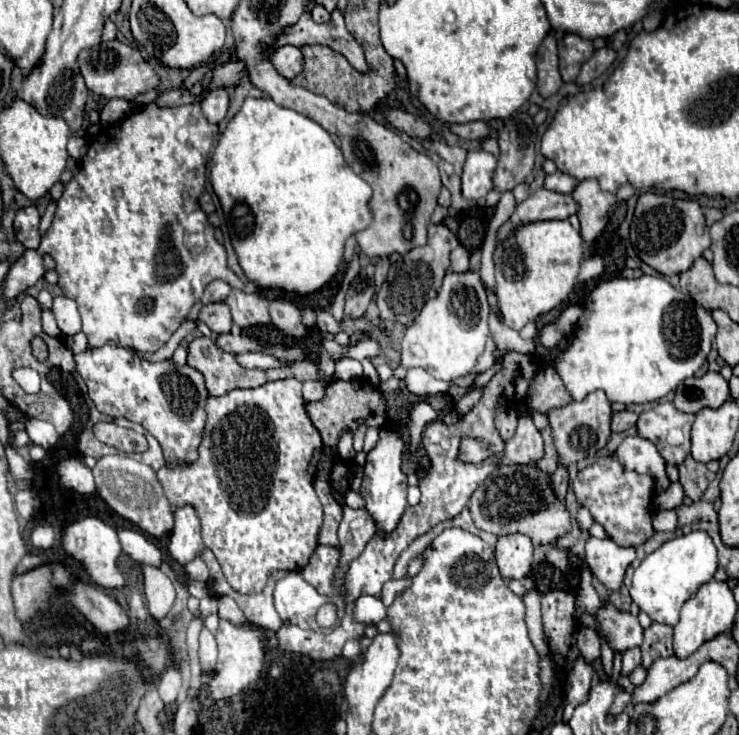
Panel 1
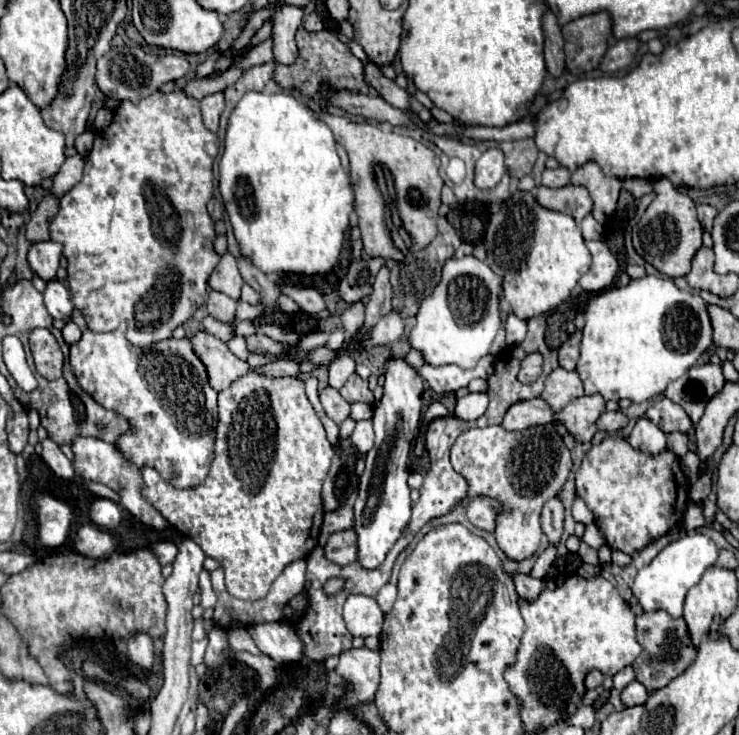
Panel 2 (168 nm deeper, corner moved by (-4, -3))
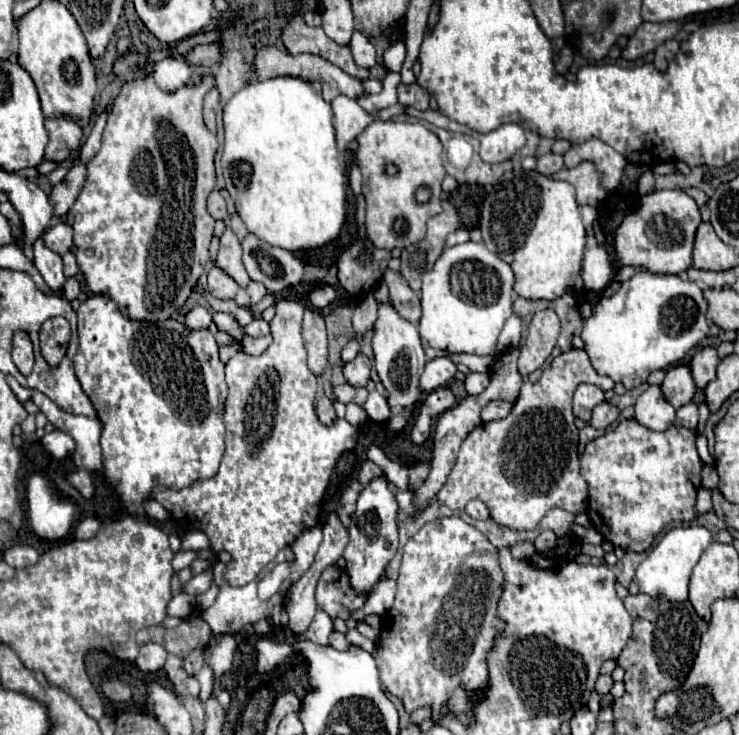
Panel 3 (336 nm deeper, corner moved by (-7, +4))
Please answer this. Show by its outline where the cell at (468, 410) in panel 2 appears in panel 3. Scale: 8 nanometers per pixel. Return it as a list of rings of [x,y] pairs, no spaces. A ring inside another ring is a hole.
[[[471,372],[465,378],[465,388],[469,394],[481,394],[489,384],[489,374],[479,374],[479,372]]]

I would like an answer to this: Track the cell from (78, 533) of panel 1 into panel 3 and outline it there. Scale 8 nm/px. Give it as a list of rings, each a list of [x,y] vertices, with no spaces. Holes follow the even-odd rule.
[[[85,517],[81,519],[74,528],[74,537],[78,540],[87,540],[87,538],[93,538],[95,532],[99,530],[101,522],[96,517]]]

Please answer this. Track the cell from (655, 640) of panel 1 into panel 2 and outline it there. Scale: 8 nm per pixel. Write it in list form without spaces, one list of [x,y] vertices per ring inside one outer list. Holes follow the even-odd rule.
[[[664,611],[644,613],[644,615],[636,617],[636,635],[638,635],[638,641],[644,651],[640,653],[640,657],[636,657],[632,667],[636,669],[636,679],[648,691],[662,689],[674,677],[678,677],[686,667],[690,667],[692,661],[696,659],[696,649],[688,637],[688,629],[686,629],[686,623],[682,617],[672,619]]]

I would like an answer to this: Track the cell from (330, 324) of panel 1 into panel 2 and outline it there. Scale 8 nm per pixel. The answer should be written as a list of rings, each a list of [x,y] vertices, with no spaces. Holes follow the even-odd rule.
[[[286,283],[280,289],[282,289],[284,295],[292,297],[302,307],[302,311],[306,311],[308,315],[312,315],[314,319],[322,321],[322,319],[326,319],[330,315],[328,307],[326,307],[326,303],[322,299],[322,295],[316,289],[310,289],[310,287],[290,287]]]

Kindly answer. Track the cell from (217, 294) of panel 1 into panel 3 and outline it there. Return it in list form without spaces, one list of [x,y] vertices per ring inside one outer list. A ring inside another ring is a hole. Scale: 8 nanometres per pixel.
[[[227,226],[223,236],[221,236],[221,246],[219,246],[219,256],[215,262],[221,270],[225,270],[227,274],[231,274],[231,278],[235,278],[235,282],[245,288],[251,280],[245,272],[245,266],[241,262],[241,246],[237,236],[233,234],[233,230]]]

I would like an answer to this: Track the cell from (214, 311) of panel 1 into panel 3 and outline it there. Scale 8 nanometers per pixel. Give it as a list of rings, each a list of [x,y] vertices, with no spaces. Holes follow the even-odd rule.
[[[213,266],[209,272],[209,290],[215,298],[227,300],[227,298],[235,298],[239,284],[229,274],[225,274],[221,268]]]

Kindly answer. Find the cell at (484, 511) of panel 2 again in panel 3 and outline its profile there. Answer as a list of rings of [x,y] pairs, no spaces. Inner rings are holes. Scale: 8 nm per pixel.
[[[471,500],[471,502],[465,506],[465,512],[467,512],[471,518],[475,518],[475,520],[487,520],[487,518],[489,518],[487,506],[485,506],[483,502],[479,502],[479,500]]]

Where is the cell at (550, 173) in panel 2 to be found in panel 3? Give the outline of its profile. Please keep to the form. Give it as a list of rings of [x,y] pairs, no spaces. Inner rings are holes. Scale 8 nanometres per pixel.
[[[549,152],[549,154],[543,154],[537,158],[537,170],[545,176],[551,176],[551,174],[559,172],[561,168],[563,168],[563,158],[559,154]]]

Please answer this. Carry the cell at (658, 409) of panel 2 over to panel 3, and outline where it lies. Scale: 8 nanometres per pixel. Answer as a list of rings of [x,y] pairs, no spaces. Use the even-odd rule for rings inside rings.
[[[679,364],[667,370],[663,380],[663,394],[667,394],[667,400],[675,408],[681,408],[683,404],[691,402],[695,390],[697,388],[695,388],[695,380],[691,376],[689,364]]]

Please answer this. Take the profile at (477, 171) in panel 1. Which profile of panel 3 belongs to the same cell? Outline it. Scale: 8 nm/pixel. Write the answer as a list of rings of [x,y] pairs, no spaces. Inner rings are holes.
[[[503,124],[493,132],[481,134],[481,158],[489,164],[509,160],[525,146],[525,130],[519,124]]]

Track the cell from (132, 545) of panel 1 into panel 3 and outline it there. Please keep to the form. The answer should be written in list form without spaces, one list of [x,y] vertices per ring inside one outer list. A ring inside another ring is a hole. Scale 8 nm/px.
[[[199,530],[189,532],[183,538],[183,550],[207,550],[207,548],[209,548],[209,538]]]

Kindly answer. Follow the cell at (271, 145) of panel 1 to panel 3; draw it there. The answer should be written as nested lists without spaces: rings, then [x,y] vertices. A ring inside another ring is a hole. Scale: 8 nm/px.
[[[275,76],[261,82],[249,82],[223,108],[225,146],[223,176],[225,188],[235,198],[235,210],[249,232],[271,246],[291,252],[323,246],[339,236],[345,222],[345,172],[335,146],[333,110],[321,96],[321,84],[305,78]]]

